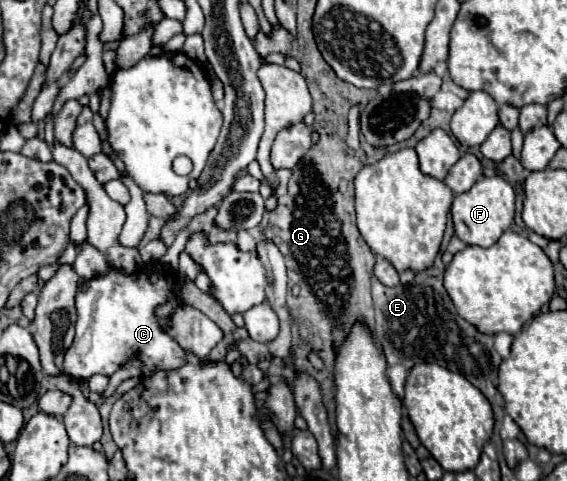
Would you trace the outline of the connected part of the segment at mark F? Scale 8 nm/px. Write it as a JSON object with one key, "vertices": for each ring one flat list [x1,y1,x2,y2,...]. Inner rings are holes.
{"vertices":[[499,175,481,177,469,191,457,195,451,205,451,217,457,237,467,245,491,247,505,229,511,227,515,215,515,191,509,181]]}

